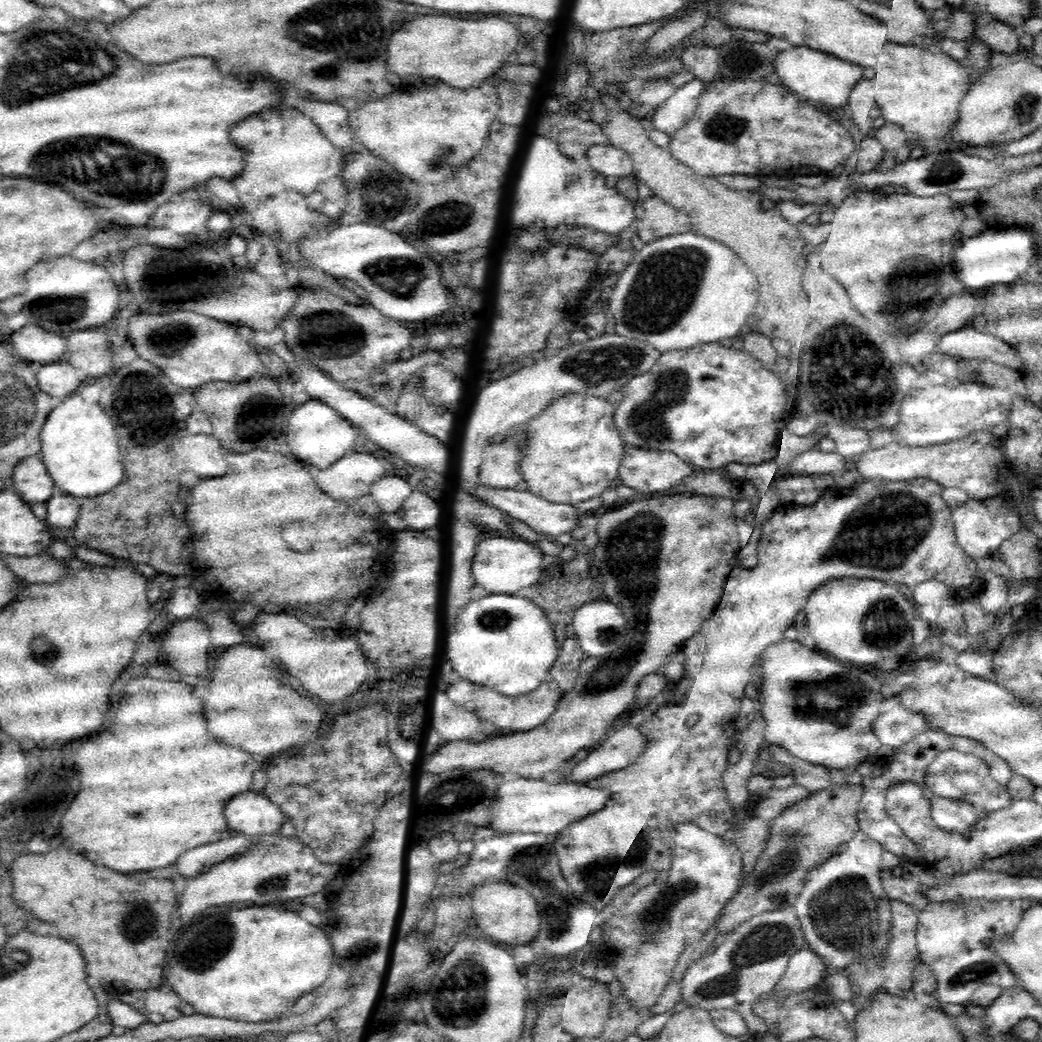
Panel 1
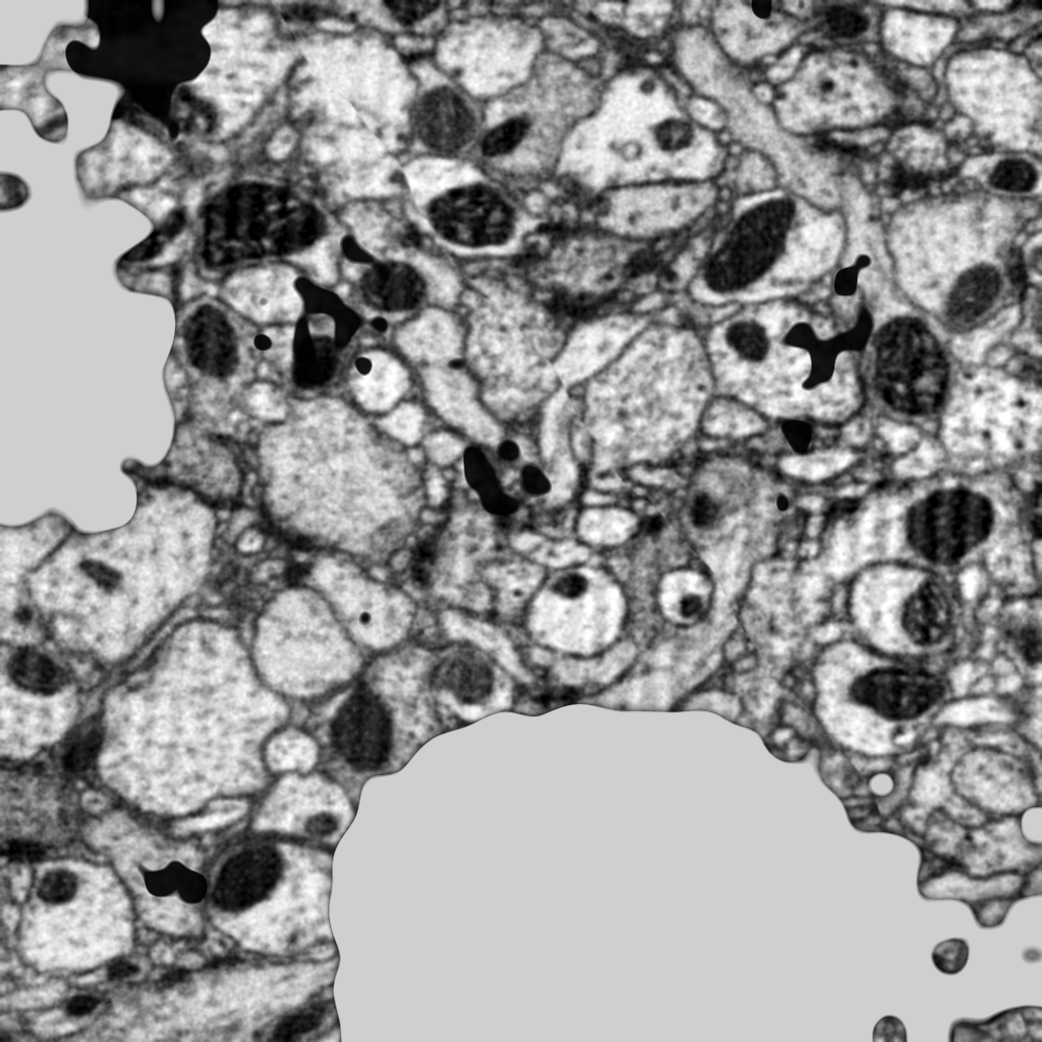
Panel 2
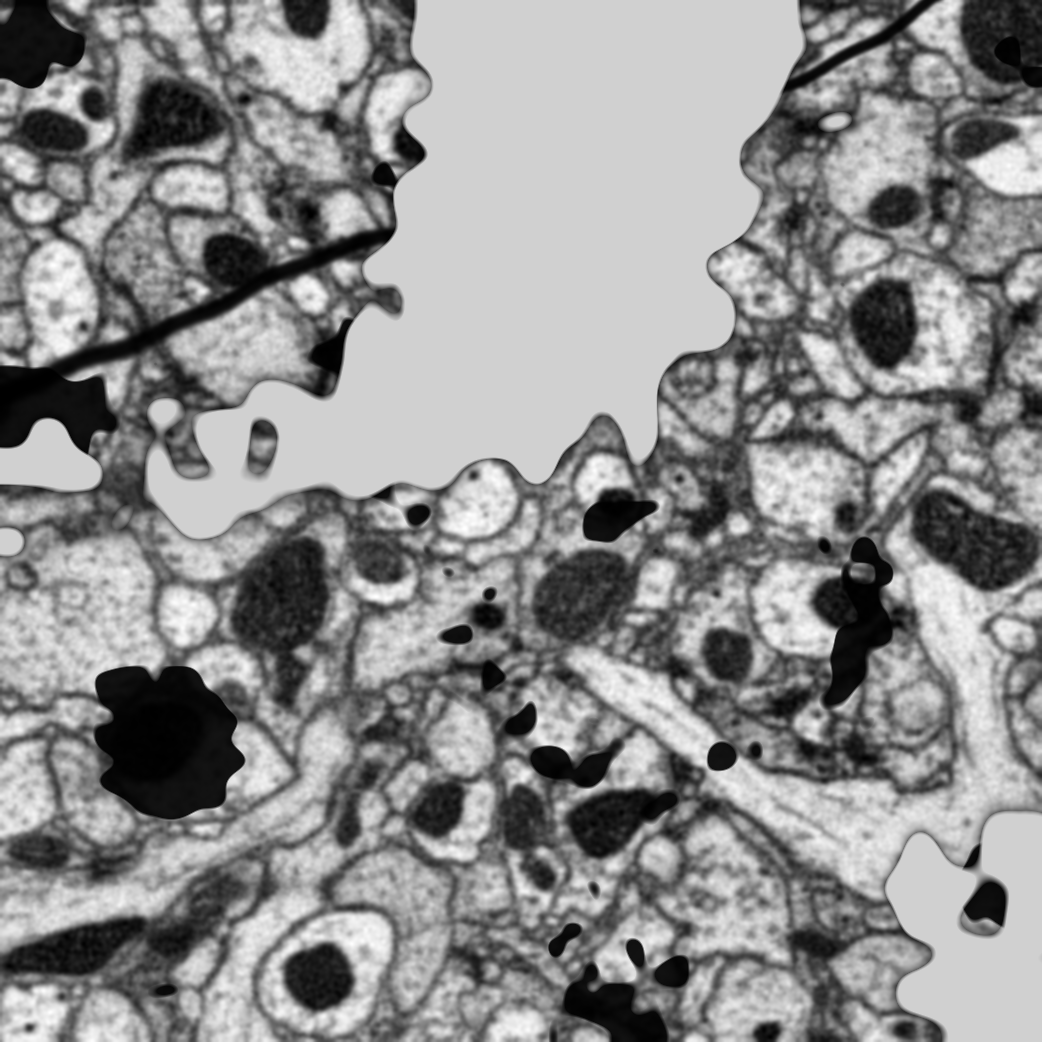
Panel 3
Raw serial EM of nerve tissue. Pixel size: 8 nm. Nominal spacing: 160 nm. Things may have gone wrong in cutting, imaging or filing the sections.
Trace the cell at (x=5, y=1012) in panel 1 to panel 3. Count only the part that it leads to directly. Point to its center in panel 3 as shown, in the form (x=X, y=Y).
(x=0, y=794)

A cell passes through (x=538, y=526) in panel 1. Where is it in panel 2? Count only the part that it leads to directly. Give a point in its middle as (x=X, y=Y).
(x=655, y=478)

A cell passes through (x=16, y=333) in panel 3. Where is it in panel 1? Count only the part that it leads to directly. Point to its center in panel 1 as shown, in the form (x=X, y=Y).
(x=32, y=479)

